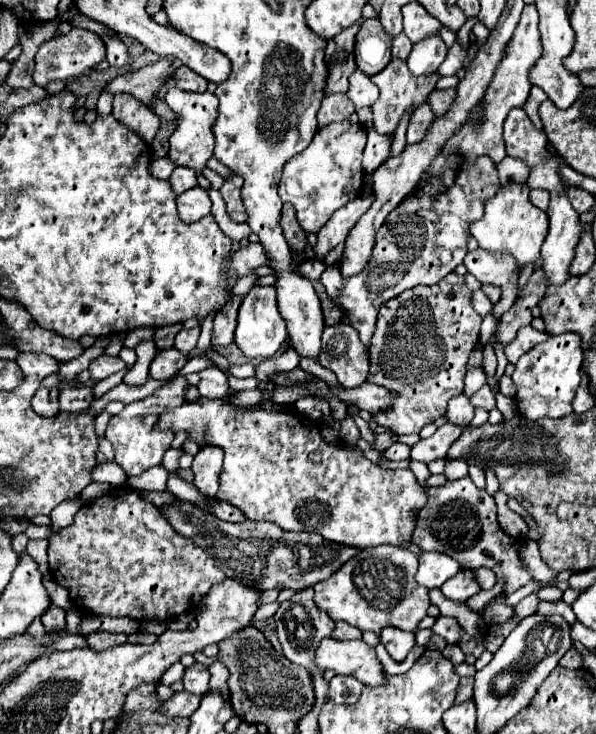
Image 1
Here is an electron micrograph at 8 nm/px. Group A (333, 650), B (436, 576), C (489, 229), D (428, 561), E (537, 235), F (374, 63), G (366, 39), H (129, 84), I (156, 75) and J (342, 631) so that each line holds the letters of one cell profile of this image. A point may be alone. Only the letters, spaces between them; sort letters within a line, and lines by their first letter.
A
B D
C E
F G
H I
J

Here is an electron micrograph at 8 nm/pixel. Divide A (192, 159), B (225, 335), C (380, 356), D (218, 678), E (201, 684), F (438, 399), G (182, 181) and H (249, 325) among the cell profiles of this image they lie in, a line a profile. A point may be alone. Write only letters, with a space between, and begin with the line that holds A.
A
B
C F
D
E
G
H

